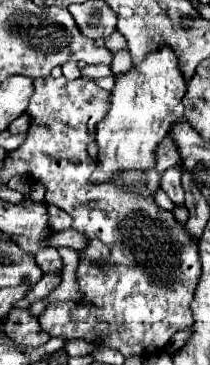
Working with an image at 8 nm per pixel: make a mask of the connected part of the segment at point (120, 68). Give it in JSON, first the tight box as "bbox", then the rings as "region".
{"bbox":[111,50,133,76],"region":[[[123,50],[123,52],[119,52],[119,54],[113,56],[111,70],[115,76],[129,72],[131,66],[133,66],[133,64],[128,50]]]}

